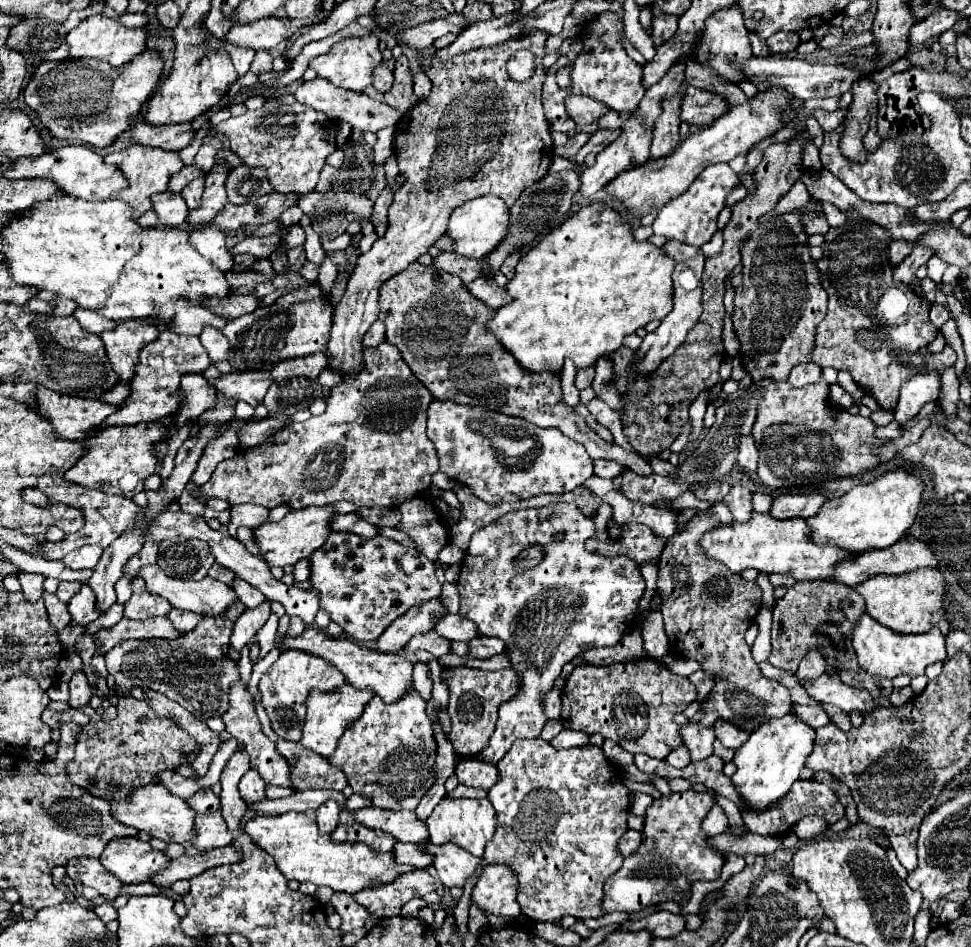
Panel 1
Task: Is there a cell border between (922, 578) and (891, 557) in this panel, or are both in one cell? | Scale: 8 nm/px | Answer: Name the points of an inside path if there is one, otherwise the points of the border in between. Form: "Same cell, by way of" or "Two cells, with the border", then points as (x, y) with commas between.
Two cells, with the border (855, 588), (857, 585), (867, 581), (867, 579), (872, 579), (877, 575), (900, 575), (922, 568), (938, 568)

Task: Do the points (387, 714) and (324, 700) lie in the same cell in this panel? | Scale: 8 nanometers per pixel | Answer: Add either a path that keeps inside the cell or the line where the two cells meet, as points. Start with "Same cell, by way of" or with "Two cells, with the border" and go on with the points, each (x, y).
Two cells, with the border (328, 758), (337, 749), (345, 729), (361, 718), (365, 705), (374, 697), (374, 694)

